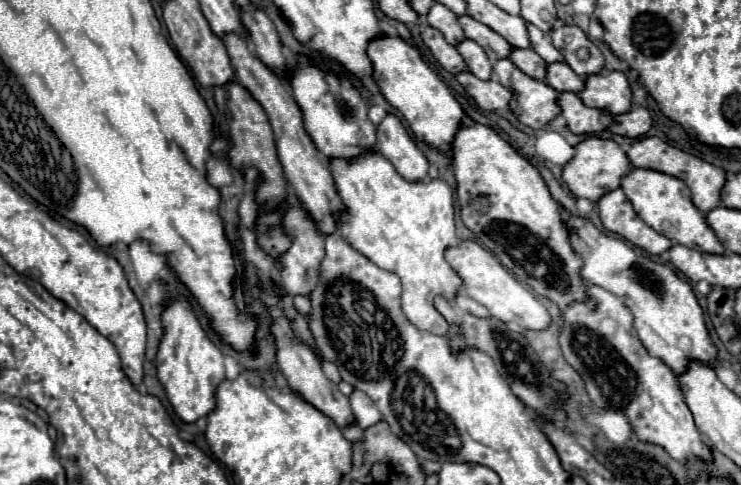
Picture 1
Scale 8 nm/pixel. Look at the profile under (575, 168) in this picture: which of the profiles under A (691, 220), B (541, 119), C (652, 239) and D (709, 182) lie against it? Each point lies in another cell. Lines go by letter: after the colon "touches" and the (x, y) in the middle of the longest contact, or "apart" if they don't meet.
A: touches (624, 175)
B: apart
C: touches (606, 192)
D: touches (628, 159)

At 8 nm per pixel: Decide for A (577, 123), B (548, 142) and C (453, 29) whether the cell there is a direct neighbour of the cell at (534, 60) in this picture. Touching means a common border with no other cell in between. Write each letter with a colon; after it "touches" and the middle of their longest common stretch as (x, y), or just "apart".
A: apart
B: apart
C: apart

